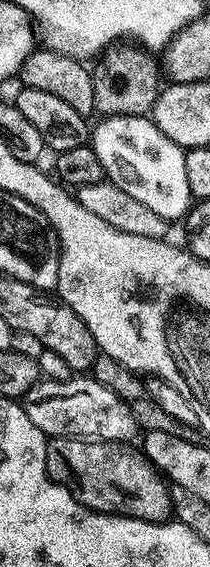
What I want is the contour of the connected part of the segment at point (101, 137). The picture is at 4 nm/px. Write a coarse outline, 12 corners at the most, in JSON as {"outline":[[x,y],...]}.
{"outline":[[150,117],[99,120],[106,181],[168,224],[193,199],[185,151]]}

